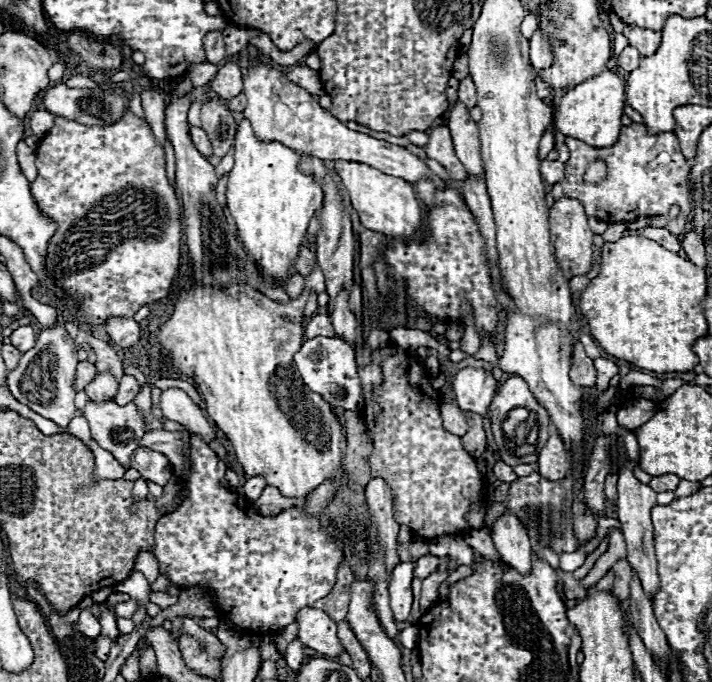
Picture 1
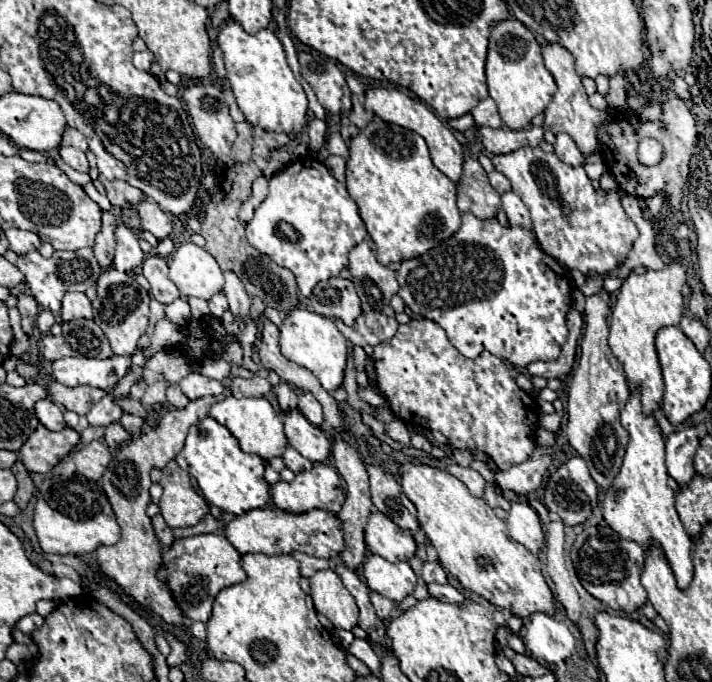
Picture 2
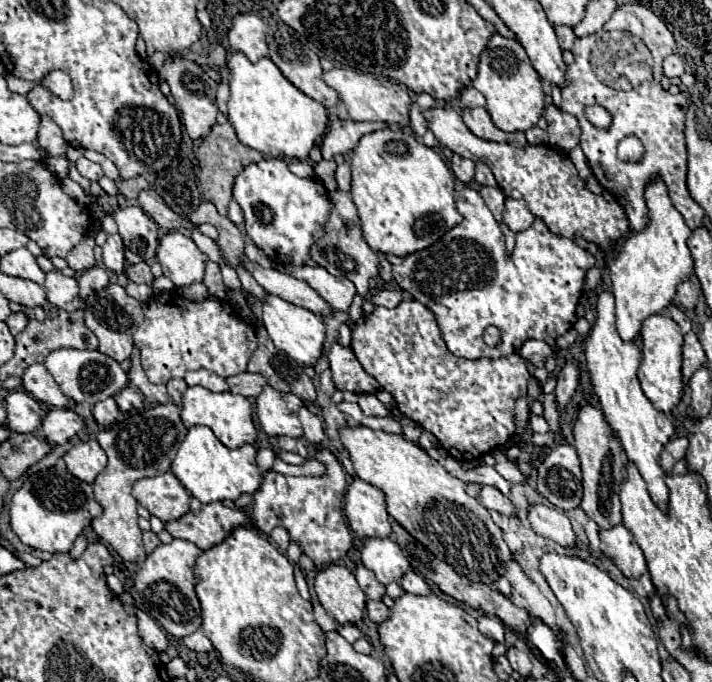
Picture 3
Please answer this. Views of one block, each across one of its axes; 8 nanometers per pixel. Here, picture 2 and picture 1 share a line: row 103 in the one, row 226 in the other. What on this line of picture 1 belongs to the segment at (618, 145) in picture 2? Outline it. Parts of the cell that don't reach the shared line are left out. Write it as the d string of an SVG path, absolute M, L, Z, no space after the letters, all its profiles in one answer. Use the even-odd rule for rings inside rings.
M632 122L630 126L622 126L618 142L610 148L592 148L570 136L566 138L566 146L570 148L570 160L564 164L564 178L560 184L564 188L564 196L580 200L588 216L596 216L608 224L630 222L638 216L664 216L672 204L678 204L680 214L670 220L666 228L672 234L684 234L688 214L692 212L688 190L690 164L682 156L672 132L650 134L644 124ZM594 160L602 160L608 174L598 184L588 184L584 182L584 172Z

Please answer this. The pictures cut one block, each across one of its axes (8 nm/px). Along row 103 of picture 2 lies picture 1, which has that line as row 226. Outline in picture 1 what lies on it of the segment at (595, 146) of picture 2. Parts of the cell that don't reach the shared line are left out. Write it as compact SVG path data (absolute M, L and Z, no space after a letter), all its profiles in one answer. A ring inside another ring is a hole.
M558 198L550 208L550 240L554 244L556 262L560 264L564 276L570 280L572 276L590 272L592 262L592 236L594 232L588 226L588 216L584 214L582 204L576 198Z

